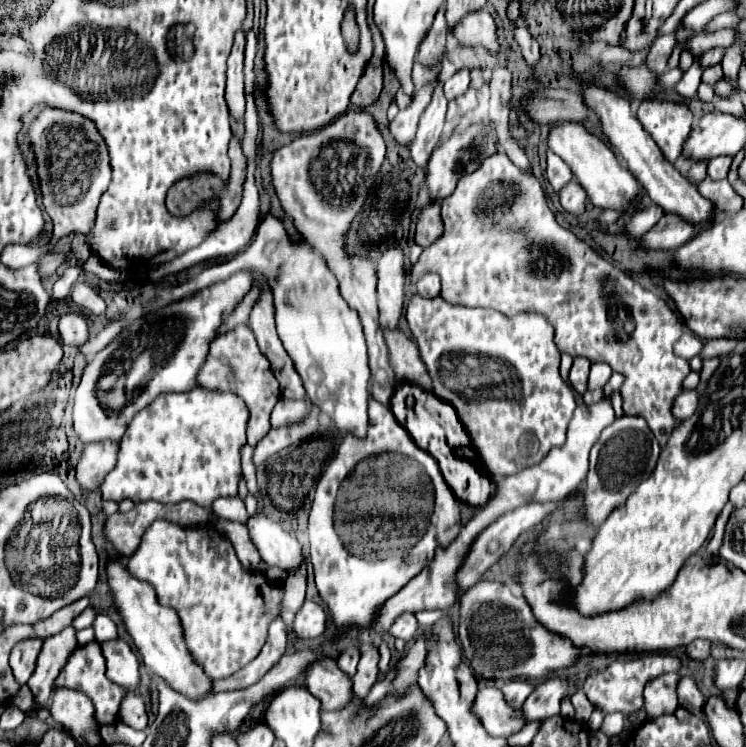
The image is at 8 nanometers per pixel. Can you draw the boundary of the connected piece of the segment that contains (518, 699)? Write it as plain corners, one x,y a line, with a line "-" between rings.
512,679
512,681
506,681
502,685
502,693
504,693
504,699
508,701
510,707
514,709
520,709
522,703
526,701
526,697
534,691
534,687
524,681
524,679

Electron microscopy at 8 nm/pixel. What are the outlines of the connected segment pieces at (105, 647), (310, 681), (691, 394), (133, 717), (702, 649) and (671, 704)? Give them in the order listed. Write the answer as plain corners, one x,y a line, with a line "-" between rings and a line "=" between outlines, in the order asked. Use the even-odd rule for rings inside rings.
122,639
102,643
102,651
104,651
106,665
108,665
106,675
120,687
138,689
140,671
138,671
138,659
134,651
=
320,659
306,671
308,691
322,701
324,711
340,711
354,699
350,693
352,677
338,669
334,659
-
352,695
352,697
350,697
=
688,389
688,391
682,391
676,397
676,403
674,403
672,411
674,411
674,415
678,419
686,419
696,411
696,405
698,405
698,391
696,389
=
126,693
126,697
120,703
118,715
124,723
128,723
134,729
144,729
148,725
148,715
146,715
146,709
144,709
144,701
138,693
=
697,639
686,647
686,654
692,659
703,660
710,655
711,642
=
666,673
646,683
644,709
650,719
656,719
666,713
674,713
678,709
678,695
676,695
678,677
680,677
678,673

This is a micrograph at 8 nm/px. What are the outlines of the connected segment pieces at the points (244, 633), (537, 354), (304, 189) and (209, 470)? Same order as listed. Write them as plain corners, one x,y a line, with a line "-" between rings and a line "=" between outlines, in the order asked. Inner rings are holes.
162,519
154,521
146,529
136,553
128,559
128,571
136,579
154,587
160,605
174,607
178,611
188,649
192,651
194,659
204,665
206,675
212,679
226,679
250,663
250,659
254,659
264,647
270,623
282,611
282,587
268,581
260,571
244,571
232,543
212,527
186,529
=
416,295
410,301
408,309
406,309
406,319
408,319
410,331
416,337
416,343
420,347
420,357
426,363
426,367
430,369
430,377
432,377
432,383
434,383
434,395
438,395
440,399
446,399
456,409
460,421
466,425
466,429
468,429
468,433
472,437
472,443
474,443
474,447
478,449
478,453
480,453
480,457
484,461
486,471
492,477
512,475
512,473
522,471
524,467
536,465
550,449
560,447
566,441
566,427
568,427
568,421
572,419
572,413
576,409
576,399
574,399
572,387
566,385
566,381
562,381
562,377
560,377
560,371
558,371
558,367
560,367
560,351
554,345
554,329
550,327
546,317
542,317
538,313
522,313
522,315
506,317
506,315
502,315
498,311
492,311
492,309
472,309
472,307
464,307
464,305
450,305
442,297
424,299
424,297
=
346,111
326,127
304,133
290,145
282,147
280,157
272,159
272,183
286,217
294,221
304,241
326,257
332,273
340,281
342,297
358,313
368,343
372,397
382,405
390,405
396,377
388,359
384,331
378,323
376,265
366,257
348,257
344,253
344,239
350,223
368,197
368,189
374,183
384,159
386,145
372,115
366,111
=
192,389
192,391
184,391
184,393
166,393
166,395
160,395
154,403
150,403
146,409
142,409
128,425
124,437
120,439
120,445
118,445
118,455
116,455
116,467
106,475
100,491
102,491
102,499
108,499
108,501
116,501
120,503
122,499
130,499
134,503
142,503
142,501
160,501
160,503
180,503
184,499
190,499
202,507
210,507
216,499
220,497
236,497
238,495
238,483
240,483
240,475
242,475
242,469
240,469
240,447
246,443
246,423
248,423
248,411
246,411
246,405
242,403
242,399
238,395
232,395
232,393
218,393
218,391
206,391
206,389

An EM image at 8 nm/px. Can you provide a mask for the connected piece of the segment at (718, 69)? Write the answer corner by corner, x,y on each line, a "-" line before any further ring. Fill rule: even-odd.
720,63
708,67
708,69
702,73
702,81
708,83
708,85
712,85
712,87
714,87
718,81
722,81
722,79
724,79
724,75
722,75
722,65
720,65

